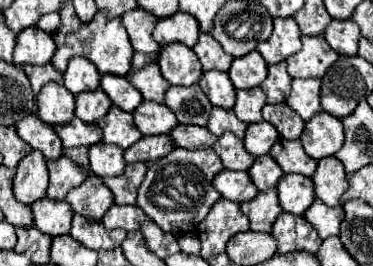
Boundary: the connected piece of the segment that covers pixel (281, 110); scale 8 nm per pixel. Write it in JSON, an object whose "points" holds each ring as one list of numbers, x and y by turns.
{"points":[[266,104,262,108,262,116,286,140,300,138,300,132,304,130,304,120,292,108,288,108,286,104]]}

